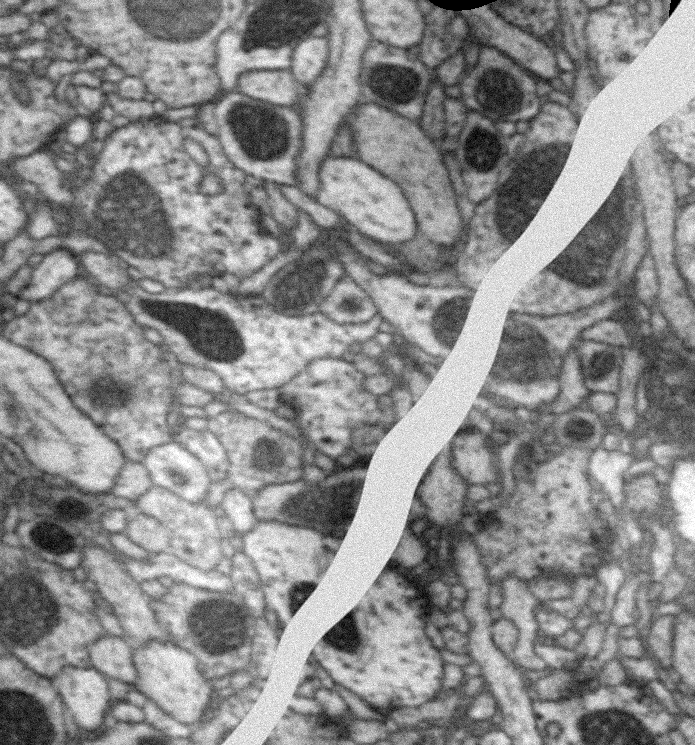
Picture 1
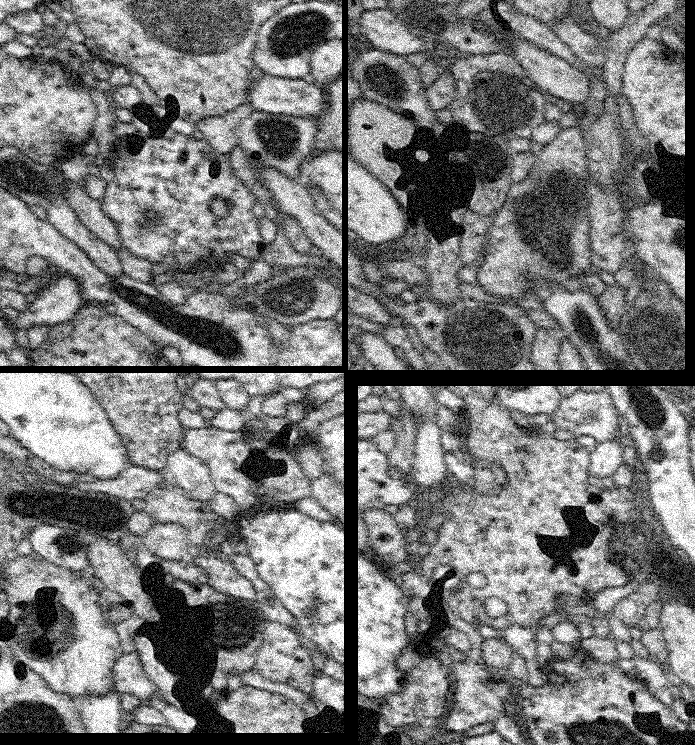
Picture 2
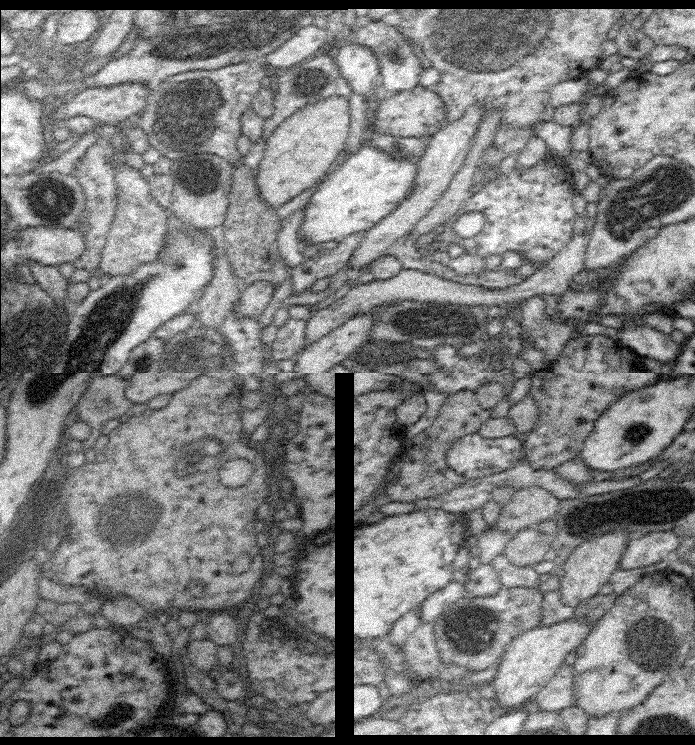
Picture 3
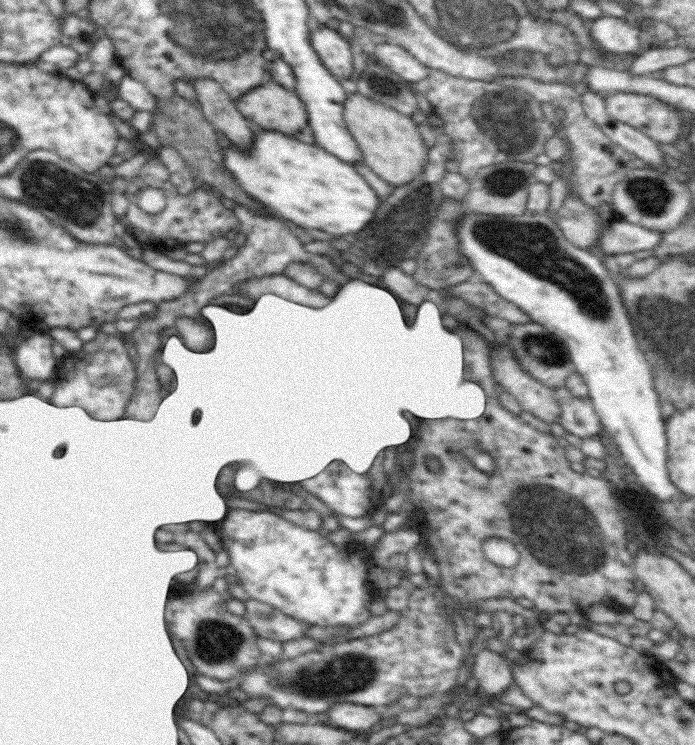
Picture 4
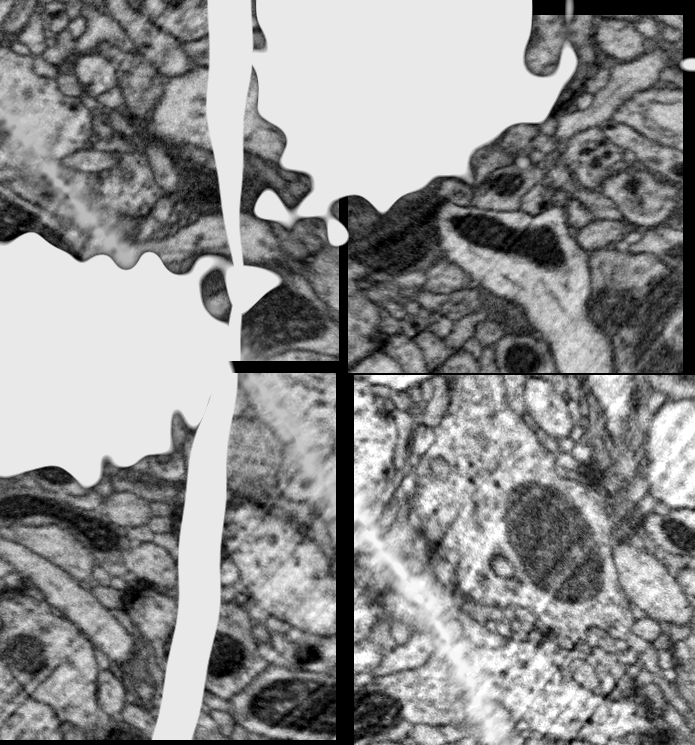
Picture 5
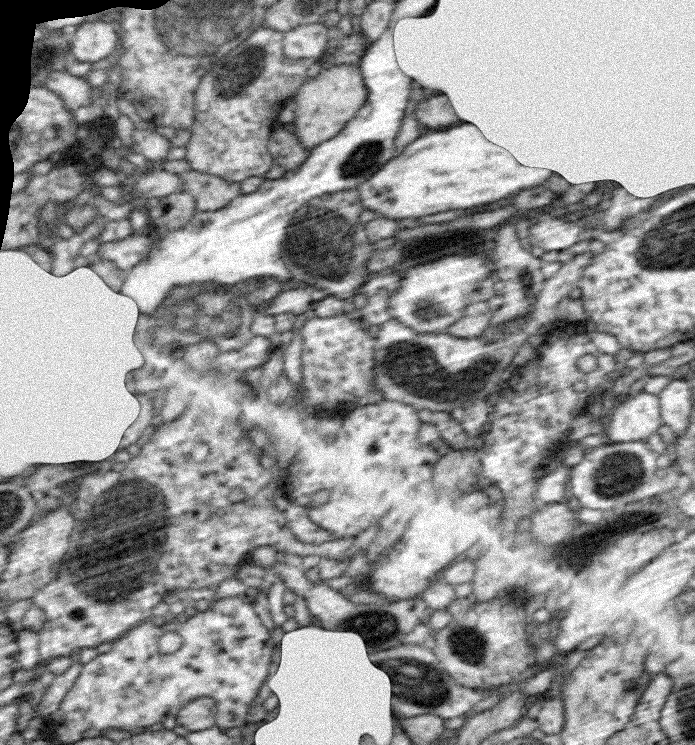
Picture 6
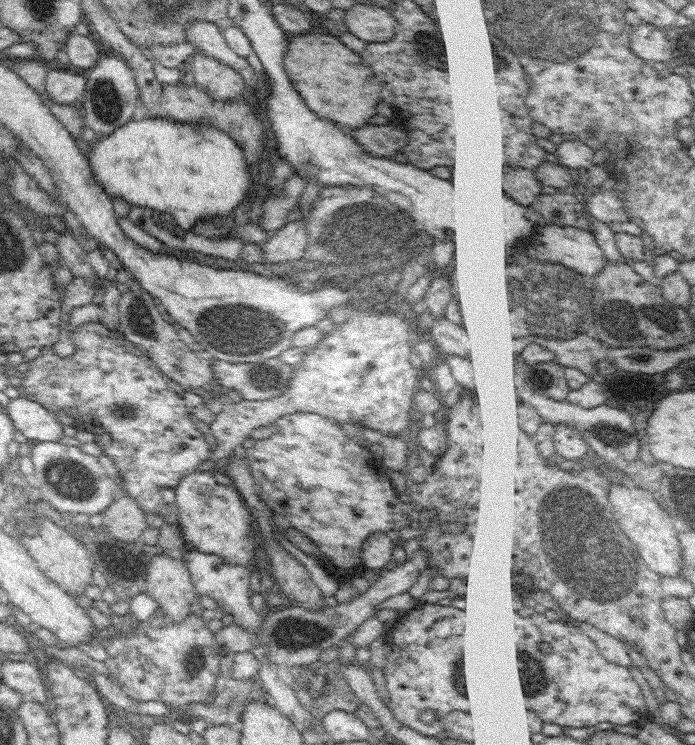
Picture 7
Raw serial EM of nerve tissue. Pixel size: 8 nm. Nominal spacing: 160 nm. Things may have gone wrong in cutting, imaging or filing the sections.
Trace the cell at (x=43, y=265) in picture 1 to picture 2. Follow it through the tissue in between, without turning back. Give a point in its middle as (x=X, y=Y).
(x=58, y=303)

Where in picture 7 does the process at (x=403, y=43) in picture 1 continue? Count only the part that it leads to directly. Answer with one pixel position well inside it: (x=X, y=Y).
(x=372, y=25)

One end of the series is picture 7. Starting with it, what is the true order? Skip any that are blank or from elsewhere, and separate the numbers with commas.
7, 6, 5, 4, 3, 2, 1

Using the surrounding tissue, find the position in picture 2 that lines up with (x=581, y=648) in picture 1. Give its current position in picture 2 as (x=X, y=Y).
(x=579, y=653)

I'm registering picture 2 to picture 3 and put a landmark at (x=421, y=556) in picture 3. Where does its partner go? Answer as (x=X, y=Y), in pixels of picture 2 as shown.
(x=275, y=555)

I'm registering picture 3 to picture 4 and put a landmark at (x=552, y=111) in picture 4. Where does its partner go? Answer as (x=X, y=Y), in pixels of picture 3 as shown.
(x=146, y=106)

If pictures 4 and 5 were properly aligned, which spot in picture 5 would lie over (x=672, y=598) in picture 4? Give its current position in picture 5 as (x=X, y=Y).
(x=657, y=609)

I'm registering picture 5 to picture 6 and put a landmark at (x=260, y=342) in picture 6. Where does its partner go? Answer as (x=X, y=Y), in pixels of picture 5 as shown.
(x=444, y=335)

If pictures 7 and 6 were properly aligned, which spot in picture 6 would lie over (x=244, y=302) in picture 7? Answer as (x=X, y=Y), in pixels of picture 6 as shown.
(x=416, y=281)

